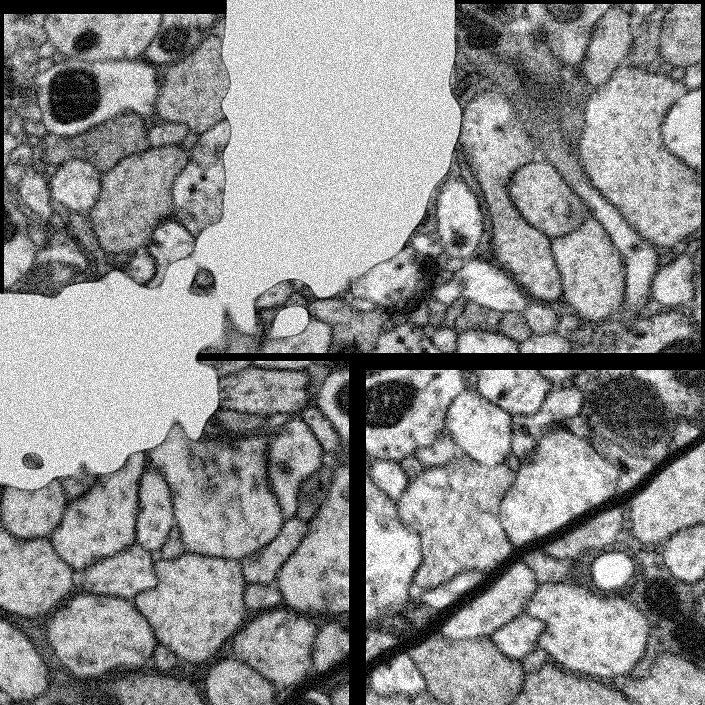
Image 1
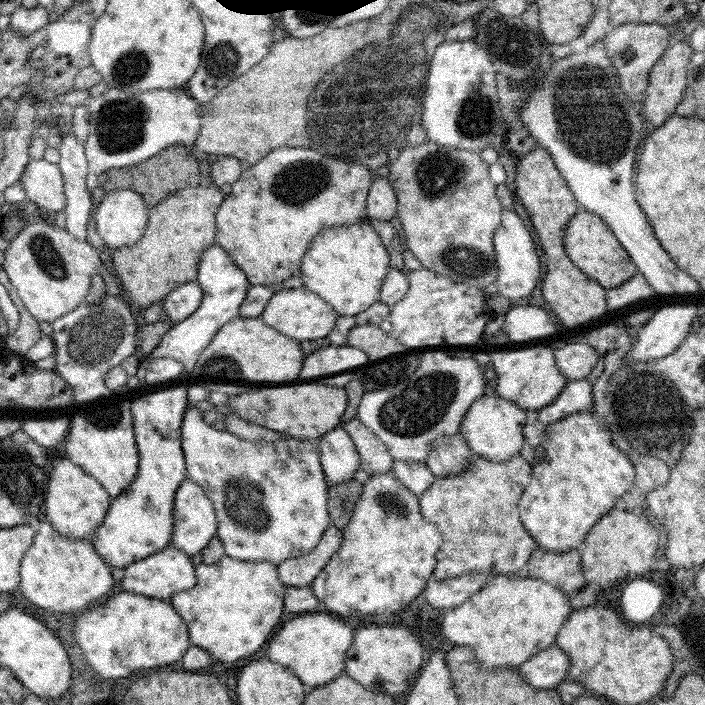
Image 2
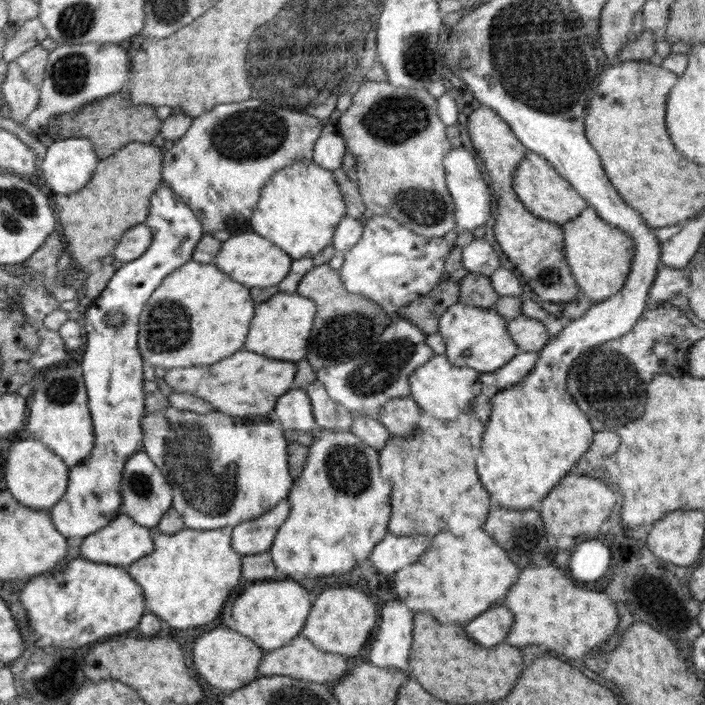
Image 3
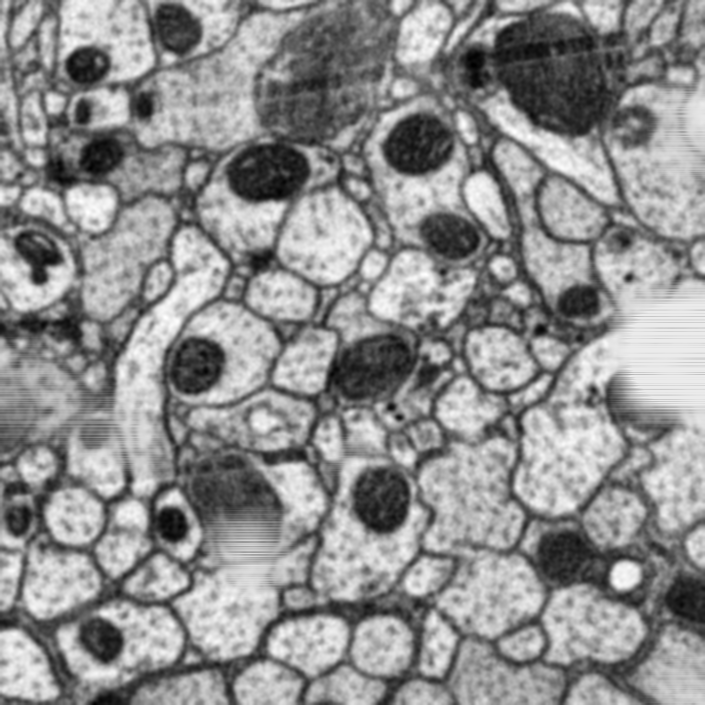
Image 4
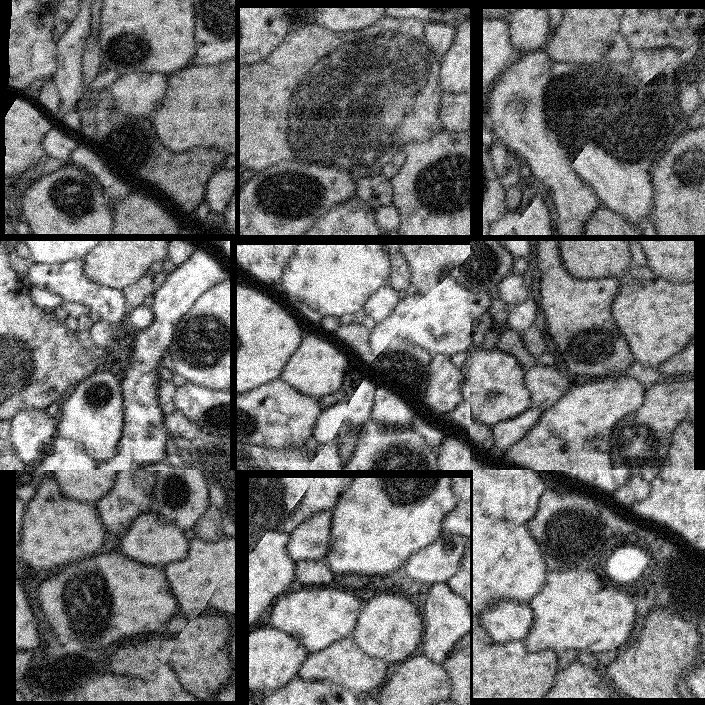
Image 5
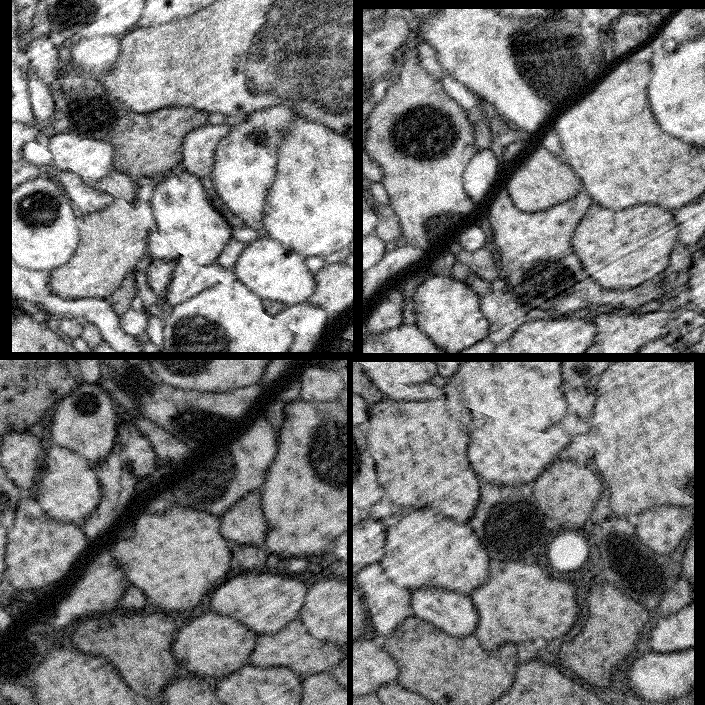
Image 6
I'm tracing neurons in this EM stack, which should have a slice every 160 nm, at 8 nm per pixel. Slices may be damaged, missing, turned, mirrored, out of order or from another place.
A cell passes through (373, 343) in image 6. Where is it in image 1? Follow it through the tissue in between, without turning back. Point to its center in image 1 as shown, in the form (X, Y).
(484, 430)

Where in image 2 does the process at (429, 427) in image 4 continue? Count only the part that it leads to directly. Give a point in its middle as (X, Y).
(450, 455)

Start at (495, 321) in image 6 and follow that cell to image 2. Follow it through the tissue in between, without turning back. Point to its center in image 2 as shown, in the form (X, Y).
(575, 362)

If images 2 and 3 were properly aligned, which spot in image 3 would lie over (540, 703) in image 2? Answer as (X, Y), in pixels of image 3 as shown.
(499, 667)

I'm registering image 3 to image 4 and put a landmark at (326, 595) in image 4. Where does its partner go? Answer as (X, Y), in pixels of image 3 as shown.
(285, 561)

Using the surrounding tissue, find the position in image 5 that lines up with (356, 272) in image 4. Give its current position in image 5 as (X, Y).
(361, 309)

